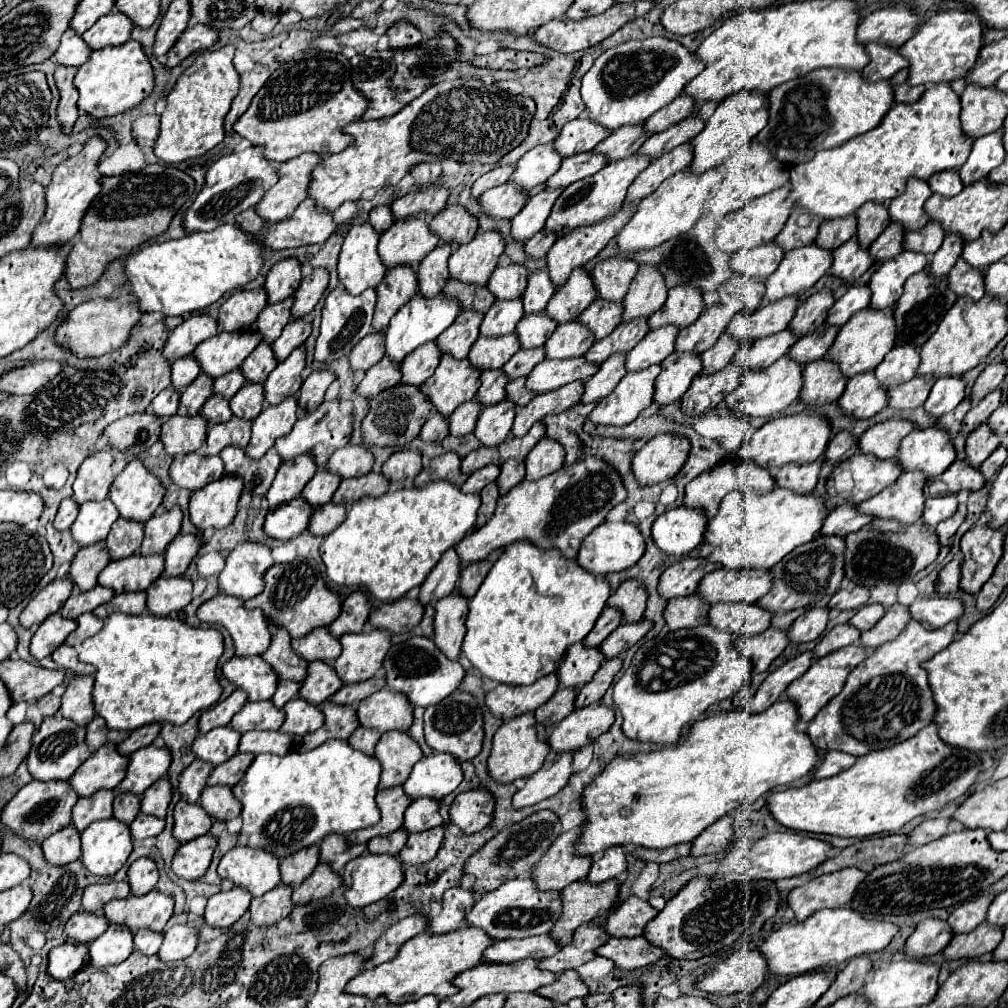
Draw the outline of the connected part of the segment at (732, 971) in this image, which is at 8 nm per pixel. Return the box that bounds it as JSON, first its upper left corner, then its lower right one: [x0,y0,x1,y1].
[698,949,768,995]

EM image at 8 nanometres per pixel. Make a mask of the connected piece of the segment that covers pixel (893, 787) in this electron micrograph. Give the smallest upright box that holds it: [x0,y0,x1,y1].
[768,723,982,837]

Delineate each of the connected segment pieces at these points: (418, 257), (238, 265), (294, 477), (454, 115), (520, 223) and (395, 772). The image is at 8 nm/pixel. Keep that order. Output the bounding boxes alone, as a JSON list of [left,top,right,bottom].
[[378,217,438,269],[124,223,264,315],[266,455,318,509],[308,77,536,211],[510,189,562,241],[374,731,424,789]]

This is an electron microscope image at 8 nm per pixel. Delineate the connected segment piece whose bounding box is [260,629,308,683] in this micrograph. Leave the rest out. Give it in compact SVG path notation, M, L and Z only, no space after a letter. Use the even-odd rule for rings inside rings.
M276 629L272 635L272 643L268 651L260 655L272 669L276 669L278 679L288 679L288 681L304 681L306 677L306 667L308 661L300 659L292 649L290 649L290 637L286 629Z

